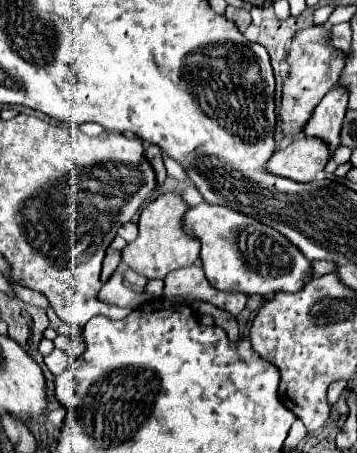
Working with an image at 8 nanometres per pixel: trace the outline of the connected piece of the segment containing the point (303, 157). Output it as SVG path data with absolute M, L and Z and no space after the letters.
M303 136L295 138L287 148L277 150L267 162L267 172L295 182L311 182L317 176L323 176L329 158L331 154L327 154L327 142Z

